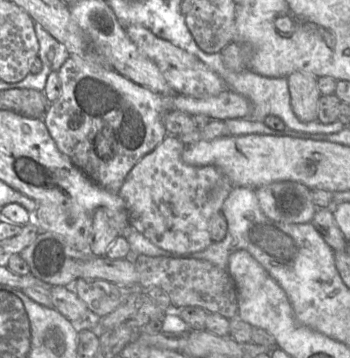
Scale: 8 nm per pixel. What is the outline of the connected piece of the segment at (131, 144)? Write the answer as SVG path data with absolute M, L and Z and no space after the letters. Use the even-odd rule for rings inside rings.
M70 55L57 71L60 80L59 97L51 102L43 116L43 121L50 136L58 149L87 175L93 182L101 187L119 193L119 190L131 169L146 154L150 153L168 135L163 123L166 112L180 110L190 114L205 114L213 120L226 120L233 118L249 118L251 103L241 94L224 91L217 96L197 98L188 95L164 95L154 92L144 86L136 84L123 77L111 68L102 68L94 63L87 62L77 55ZM109 128L114 133L114 153L111 158L100 158L94 147L96 135L103 129Z

